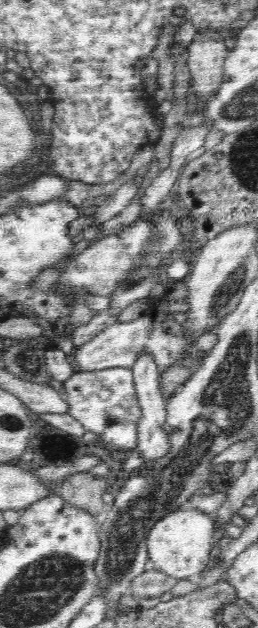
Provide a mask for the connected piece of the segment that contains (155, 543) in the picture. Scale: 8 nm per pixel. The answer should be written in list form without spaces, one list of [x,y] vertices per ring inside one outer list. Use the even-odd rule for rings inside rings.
[[[188,506],[178,511],[166,514],[154,527],[147,539],[148,557],[153,568],[164,572],[176,579],[196,579],[204,569],[210,551],[214,545],[212,537],[217,528],[217,515],[203,513]]]

